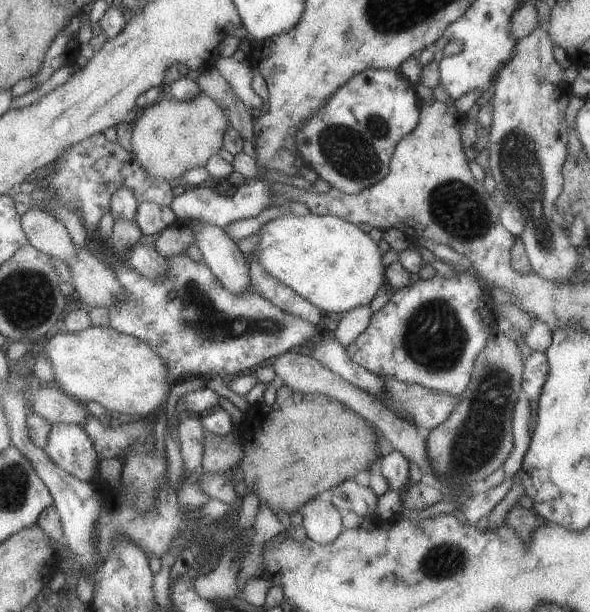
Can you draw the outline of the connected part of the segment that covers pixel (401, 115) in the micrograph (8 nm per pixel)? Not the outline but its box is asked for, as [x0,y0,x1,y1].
[296,69,421,195]

